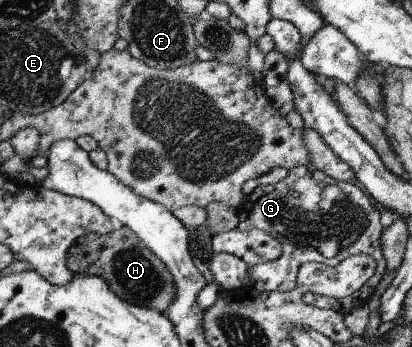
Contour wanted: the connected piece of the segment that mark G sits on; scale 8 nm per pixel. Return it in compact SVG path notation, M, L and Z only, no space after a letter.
M309 166L294 167L289 175L275 185L256 184L250 194L242 198L236 209L239 216L238 228L251 231L260 229L270 233L283 245L281 257L273 262L249 266L249 284L259 291L287 292L296 286L299 267L305 262L319 262L336 266L355 254L371 255L377 267L374 275L361 289L345 298L328 298L307 292L303 303L323 310L334 310L347 314L363 307L374 294L382 275L386 271L385 257L381 251L381 235L384 227L380 221L380 211L373 205L372 197L360 184L338 182L325 173Z

